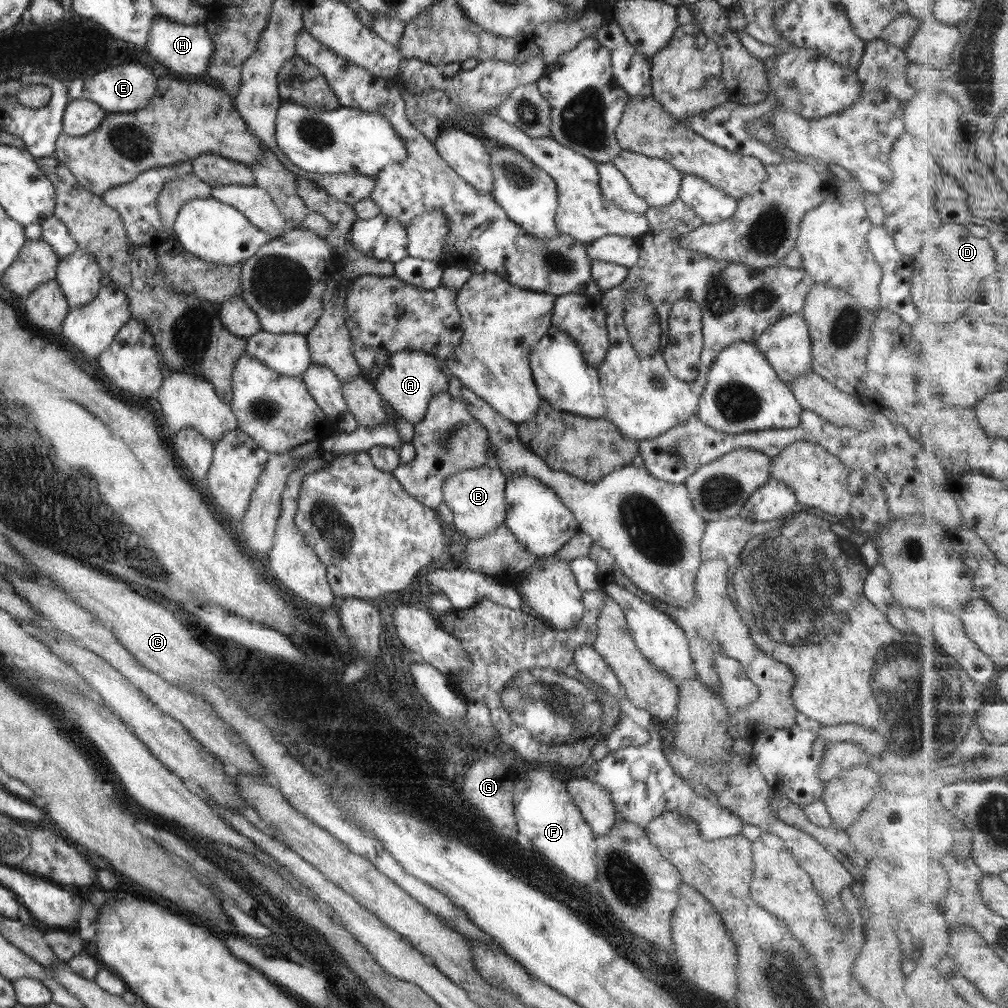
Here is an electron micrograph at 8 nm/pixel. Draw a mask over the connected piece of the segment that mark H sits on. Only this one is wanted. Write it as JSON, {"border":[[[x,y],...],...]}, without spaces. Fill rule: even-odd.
{"border":[[[159,15],[150,29],[147,50],[158,64],[180,74],[180,76],[200,76],[208,70],[215,44],[204,25],[185,25],[170,21]]]}

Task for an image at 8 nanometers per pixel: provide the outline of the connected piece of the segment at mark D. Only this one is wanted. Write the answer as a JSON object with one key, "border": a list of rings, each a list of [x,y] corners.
{"border":[[[952,223],[942,226],[936,232],[934,244],[932,244],[932,236],[926,236],[926,244],[920,244],[920,252],[914,257],[910,291],[912,303],[914,303],[920,314],[919,320],[953,323],[962,317],[966,317],[966,312],[982,298],[982,280],[988,278],[988,276],[994,276],[996,270],[998,270],[998,253],[994,251],[987,234],[979,229],[964,224]]]}

